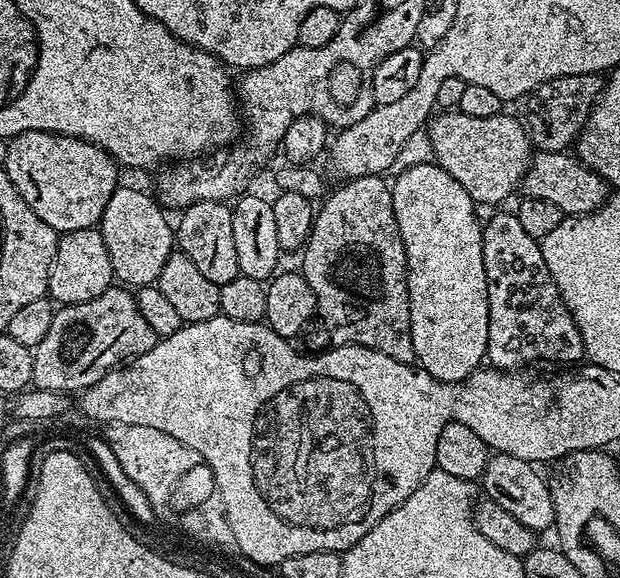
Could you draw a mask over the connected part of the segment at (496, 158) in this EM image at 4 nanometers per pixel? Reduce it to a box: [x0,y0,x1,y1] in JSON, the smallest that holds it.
[428,110,532,206]

